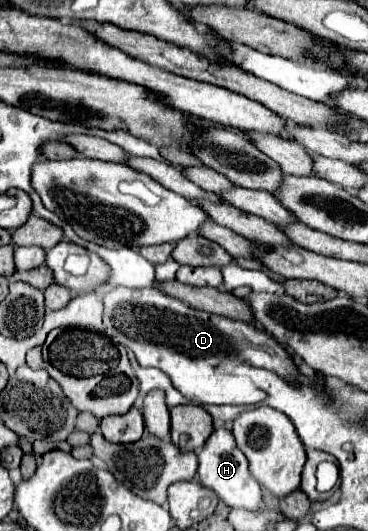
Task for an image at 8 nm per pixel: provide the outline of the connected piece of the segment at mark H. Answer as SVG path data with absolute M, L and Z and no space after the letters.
M214 428L210 438L206 440L204 448L198 452L198 478L200 482L214 490L222 502L226 502L232 508L246 508L246 510L258 510L262 508L262 492L260 484L248 470L246 456L238 450L234 436L228 428Z

